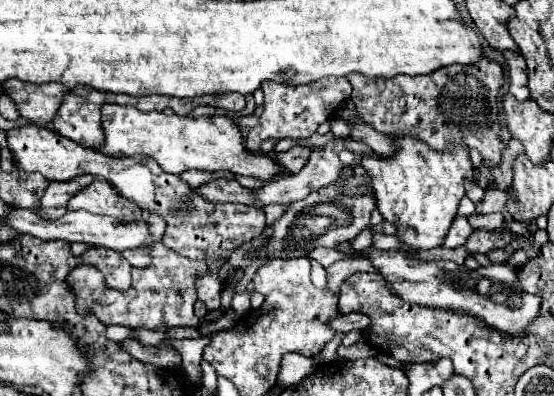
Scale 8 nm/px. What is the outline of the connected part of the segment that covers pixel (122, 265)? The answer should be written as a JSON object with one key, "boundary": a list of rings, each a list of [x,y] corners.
{"boundary":[[[90,248],[77,258],[77,262],[90,264],[97,270],[101,270],[105,276],[107,288],[123,290],[123,288],[129,288],[131,284],[131,264],[115,250]]]}

